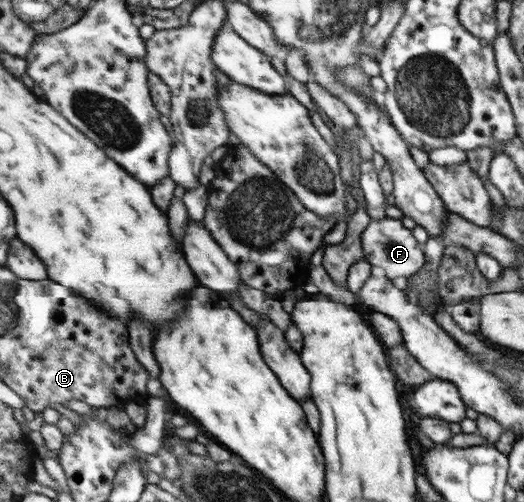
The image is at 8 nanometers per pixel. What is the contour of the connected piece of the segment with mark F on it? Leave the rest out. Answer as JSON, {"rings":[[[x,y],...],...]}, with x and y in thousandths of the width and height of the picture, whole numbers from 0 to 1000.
{"rings":[[[737,432],[725,442],[706,440],[687,466],[687,486],[695,518],[708,530],[729,534],[737,554],[746,560],[765,560],[798,546],[800,536],[811,526],[809,490],[790,474],[786,458],[775,454],[763,436]]]}

